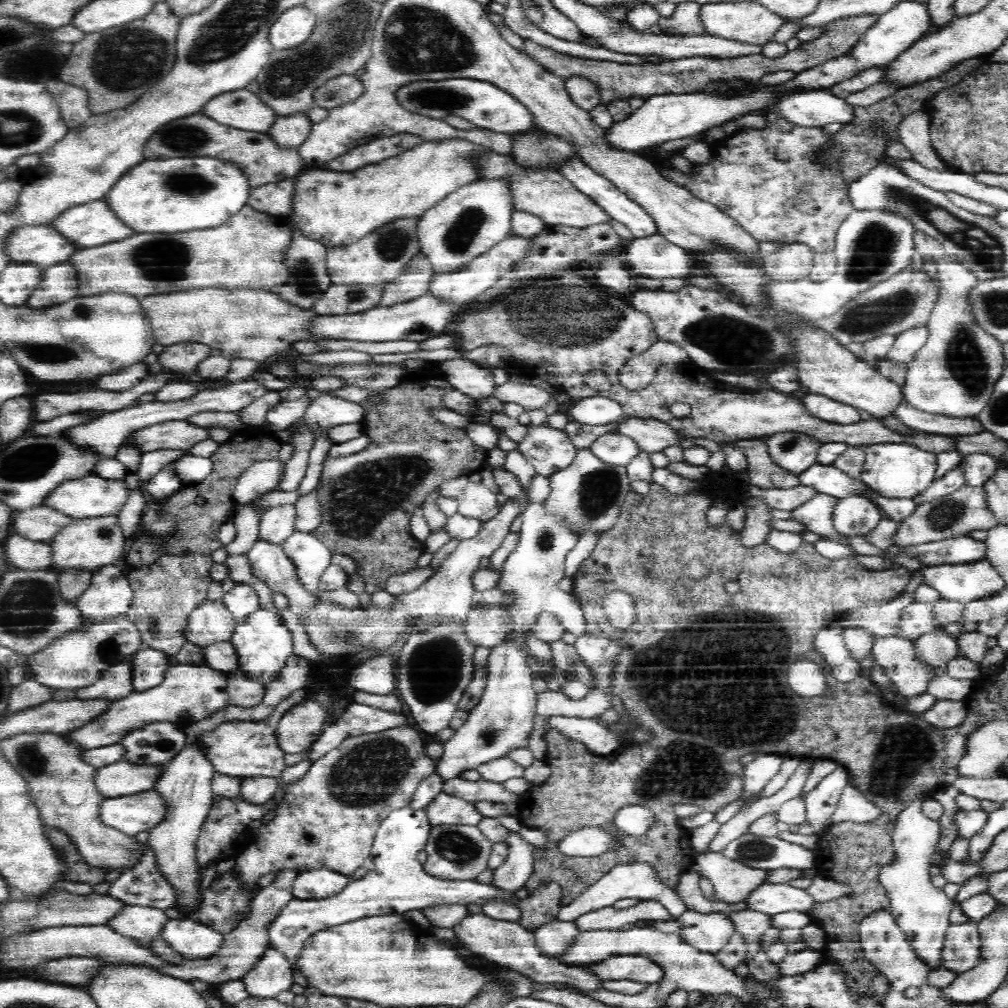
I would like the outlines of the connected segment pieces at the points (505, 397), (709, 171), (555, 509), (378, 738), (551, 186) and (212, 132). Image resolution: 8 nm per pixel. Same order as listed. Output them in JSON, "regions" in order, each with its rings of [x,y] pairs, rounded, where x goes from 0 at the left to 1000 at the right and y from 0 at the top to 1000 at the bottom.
{"regions":[[[[512,377],[499,383],[492,383],[490,391],[486,391],[486,394],[494,395],[501,401],[504,399],[514,401],[522,408],[541,406],[546,397],[551,395],[551,393],[544,391],[542,387],[538,387],[538,385],[534,385],[531,382],[515,381]]],[[[768,111],[768,113],[764,113],[759,119],[761,120],[761,126],[759,128],[744,129],[743,126],[740,126],[740,131],[732,131],[732,133],[728,133],[726,137],[720,137],[718,143],[714,141],[714,149],[708,151],[708,159],[706,159],[704,163],[700,163],[700,165],[690,163],[688,167],[688,170],[689,171],[688,176],[681,174],[681,172],[677,172],[677,170],[671,169],[667,164],[656,167],[654,173],[676,186],[681,186],[681,188],[685,189],[687,193],[693,197],[696,197],[701,201],[706,201],[706,203],[716,209],[717,212],[728,217],[730,221],[732,221],[739,229],[742,229],[752,239],[796,241],[804,244],[809,251],[814,250],[815,252],[823,252],[823,250],[826,250],[828,247],[828,234],[830,233],[831,225],[848,206],[842,195],[843,183],[840,183],[840,181],[836,179],[834,171],[832,171],[832,169],[823,168],[823,166],[815,166],[815,164],[812,164],[812,160],[808,158],[808,150],[821,139],[821,135],[817,135],[817,133],[813,131],[813,125],[787,123],[786,120],[780,118],[776,112],[770,113],[770,111]]],[[[585,443],[573,445],[569,456],[544,475],[548,487],[538,499],[538,505],[547,514],[555,514],[557,520],[570,532],[583,527],[599,528],[609,523],[618,511],[621,495],[627,488],[621,465],[599,459],[585,447]]],[[[393,720],[380,724],[379,726],[372,726],[367,728],[358,728],[355,730],[344,730],[333,742],[323,746],[323,750],[319,750],[317,754],[313,754],[309,758],[308,764],[302,767],[300,771],[296,771],[284,780],[281,795],[275,800],[275,809],[264,818],[258,819],[256,825],[257,832],[254,835],[246,835],[241,841],[242,845],[236,846],[233,849],[236,863],[239,863],[239,871],[245,877],[244,884],[252,879],[255,879],[255,874],[267,866],[274,865],[291,865],[292,867],[308,864],[309,862],[329,862],[335,866],[341,866],[346,870],[355,861],[360,860],[361,855],[366,851],[368,842],[371,837],[371,830],[374,824],[374,819],[378,813],[386,808],[387,805],[393,804],[395,801],[406,800],[407,793],[414,784],[415,780],[420,774],[423,774],[427,768],[432,766],[434,755],[425,751],[422,747],[421,735],[417,732],[417,726],[411,722],[404,720]]],[[[478,153],[476,174],[473,179],[502,176],[508,182],[508,195],[512,210],[525,210],[535,214],[544,223],[560,223],[579,226],[588,222],[607,220],[607,214],[581,191],[575,190],[571,184],[554,169],[517,169],[510,164],[505,155],[497,153]]],[[[199,110],[162,123],[148,136],[142,147],[142,154],[144,158],[187,157],[190,159],[193,156],[203,155],[222,159],[233,163],[240,173],[244,174],[249,188],[278,180],[282,176],[292,176],[303,168],[302,160],[295,148],[280,146],[264,131],[245,130],[218,123]]]]}

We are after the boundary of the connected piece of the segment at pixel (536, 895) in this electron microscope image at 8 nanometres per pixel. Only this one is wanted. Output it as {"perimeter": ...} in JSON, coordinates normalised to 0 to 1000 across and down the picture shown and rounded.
{"perimeter":[[[550,875],[541,876],[528,885],[522,899],[512,904],[517,909],[515,916],[520,923],[552,913],[559,899],[557,890],[557,879]]]}

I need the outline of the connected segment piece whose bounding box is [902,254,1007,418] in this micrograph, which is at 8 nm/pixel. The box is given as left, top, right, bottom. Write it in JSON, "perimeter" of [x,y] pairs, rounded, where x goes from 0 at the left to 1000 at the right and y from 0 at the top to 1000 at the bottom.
{"perimeter":[[[935,253],[931,258],[930,276],[932,280],[931,298],[920,317],[919,341],[903,360],[900,361],[899,377],[895,381],[898,399],[907,405],[915,405],[915,409],[927,409],[937,413],[952,413],[970,415],[971,410],[980,402],[989,379],[997,371],[998,358],[995,342],[968,318],[964,301],[960,297],[962,288],[972,280],[971,275],[948,255]]]}

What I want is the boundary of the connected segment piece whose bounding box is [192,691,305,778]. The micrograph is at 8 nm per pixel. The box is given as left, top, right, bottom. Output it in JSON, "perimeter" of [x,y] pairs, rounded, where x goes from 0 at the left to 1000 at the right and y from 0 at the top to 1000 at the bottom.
{"perimeter":[[[301,686],[292,687],[288,692],[280,695],[269,706],[268,710],[262,714],[246,715],[237,713],[222,715],[220,718],[214,719],[213,722],[196,727],[190,735],[195,738],[197,744],[200,744],[204,752],[208,753],[208,758],[212,761],[213,766],[243,772],[250,770],[277,771],[284,760],[282,758],[282,746],[275,737],[275,718],[282,710],[282,707],[299,698],[302,690]]]}

